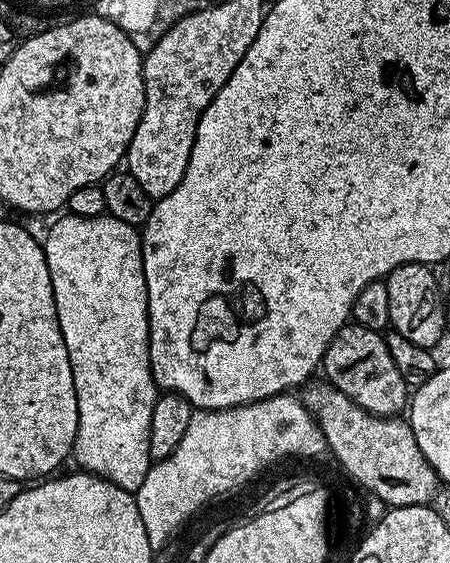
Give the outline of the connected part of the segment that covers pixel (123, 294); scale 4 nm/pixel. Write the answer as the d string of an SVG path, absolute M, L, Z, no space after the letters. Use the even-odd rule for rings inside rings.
M105 213L102 216L74 216L63 214L50 227L46 239L43 238L46 267L50 271L50 283L54 291L54 303L58 323L62 331L62 339L66 343L66 351L70 355L70 371L74 375L74 391L78 399L78 431L76 442L72 444L71 456L81 470L95 473L97 477L105 477L110 483L125 489L127 493L135 494L138 487L142 487L142 479L146 479L148 469L154 464L150 455L150 419L154 415L154 403L158 396L156 381L152 377L152 364L148 354L148 292L146 291L146 271L144 270L143 240L139 230L120 219L114 219Z

